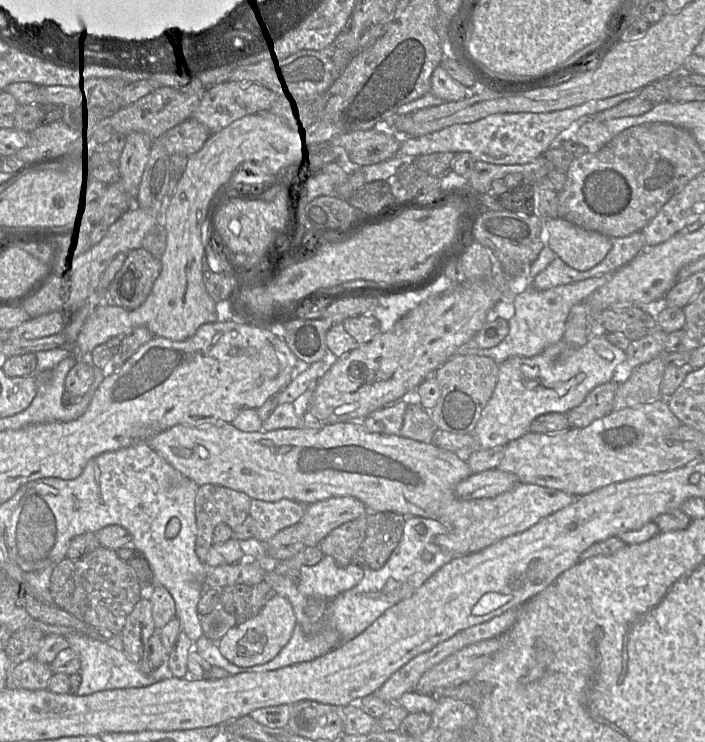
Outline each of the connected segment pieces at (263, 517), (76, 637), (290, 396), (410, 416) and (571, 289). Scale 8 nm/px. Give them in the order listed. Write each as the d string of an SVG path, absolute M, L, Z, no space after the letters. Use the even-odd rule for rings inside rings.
M252 499L249 516L256 523L254 538L267 543L282 529L298 523L305 514L306 506L308 505L289 499L276 502Z
M69 632L64 634L64 637L67 639L69 647L77 652L81 661L79 673L82 681L75 695L86 696L104 690L146 687L164 677L156 670L153 670L149 675L142 673L120 647L114 643L93 639L77 632Z
M330 354L329 358L324 358L310 365L302 364L300 372L283 390L276 394L278 404L293 403L297 397L310 390L328 371L336 358L338 357Z
M409 403L403 419L400 435L423 443L432 443L437 430L431 410L425 410L421 404Z
M613 273L588 278L582 281L556 286L547 290L527 288L515 298L515 313L509 320L507 336L496 346L478 348L474 340L461 347L456 353L474 354L492 358L498 365L512 356L532 357L564 338L568 314L572 307L584 302L594 291L606 284Z

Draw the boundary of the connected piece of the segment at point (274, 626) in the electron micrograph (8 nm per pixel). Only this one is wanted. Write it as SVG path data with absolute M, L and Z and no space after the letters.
M275 595L259 611L245 622L239 622L217 642L220 653L239 667L252 667L272 660L290 640L296 617L287 597Z

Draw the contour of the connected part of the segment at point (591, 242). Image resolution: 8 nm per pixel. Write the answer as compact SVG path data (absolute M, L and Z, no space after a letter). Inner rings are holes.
M559 217L548 220L547 230L549 248L578 271L587 271L599 264L612 248L613 239Z

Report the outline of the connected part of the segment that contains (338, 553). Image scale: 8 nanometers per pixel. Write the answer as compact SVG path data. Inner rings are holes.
M366 515L344 523L322 539L318 547L324 555L334 558L339 566L347 566L363 543L366 523Z

